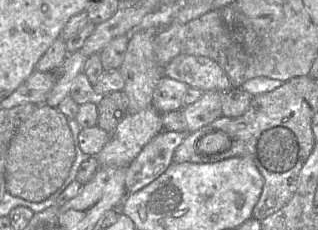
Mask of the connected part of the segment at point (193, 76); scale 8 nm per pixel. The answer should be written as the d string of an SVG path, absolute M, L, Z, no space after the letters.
M181 53L163 68L163 74L201 92L225 92L232 88L225 70L214 60L204 56Z

